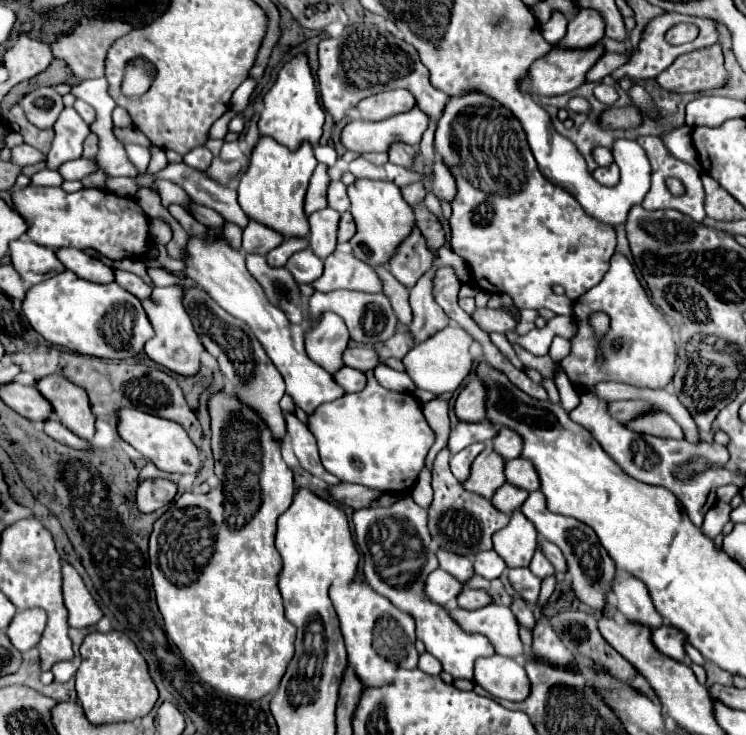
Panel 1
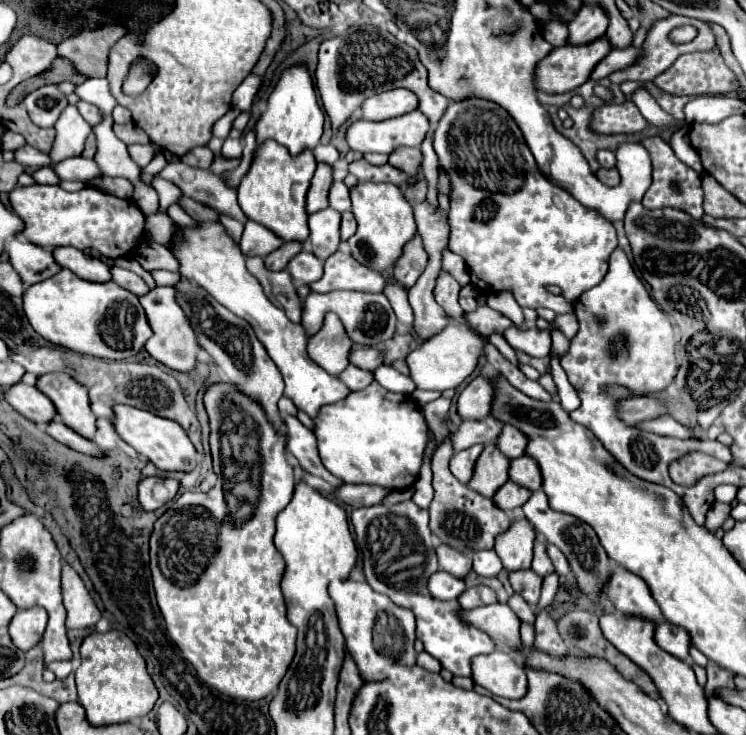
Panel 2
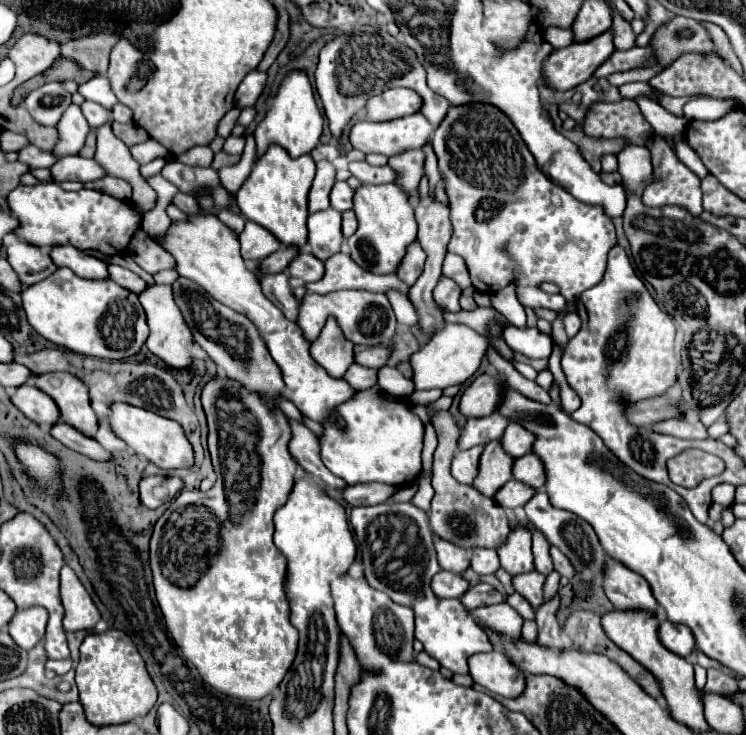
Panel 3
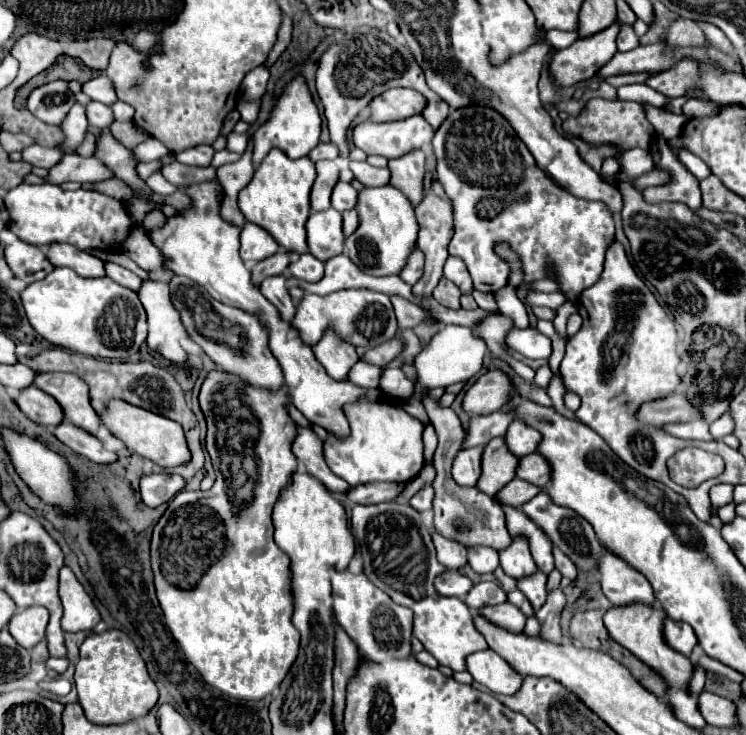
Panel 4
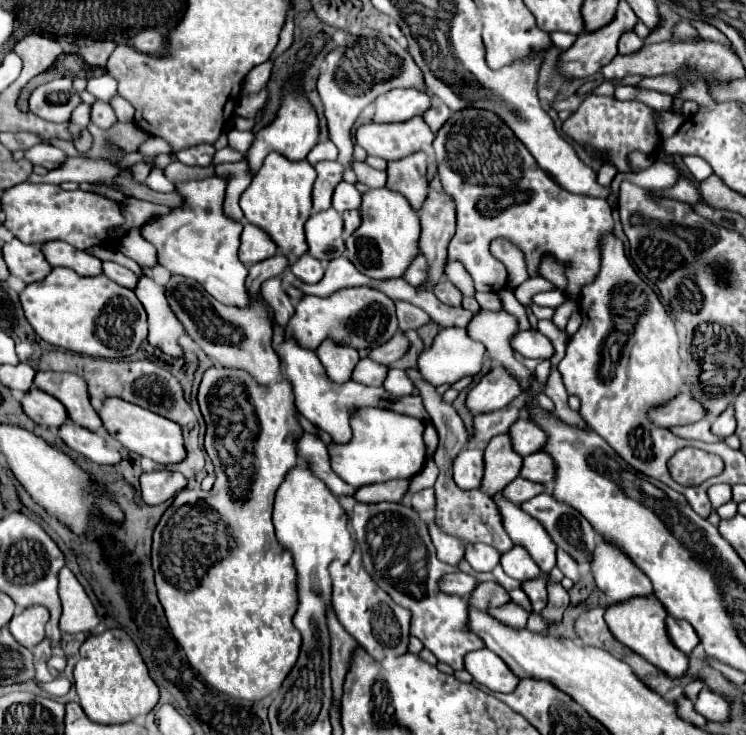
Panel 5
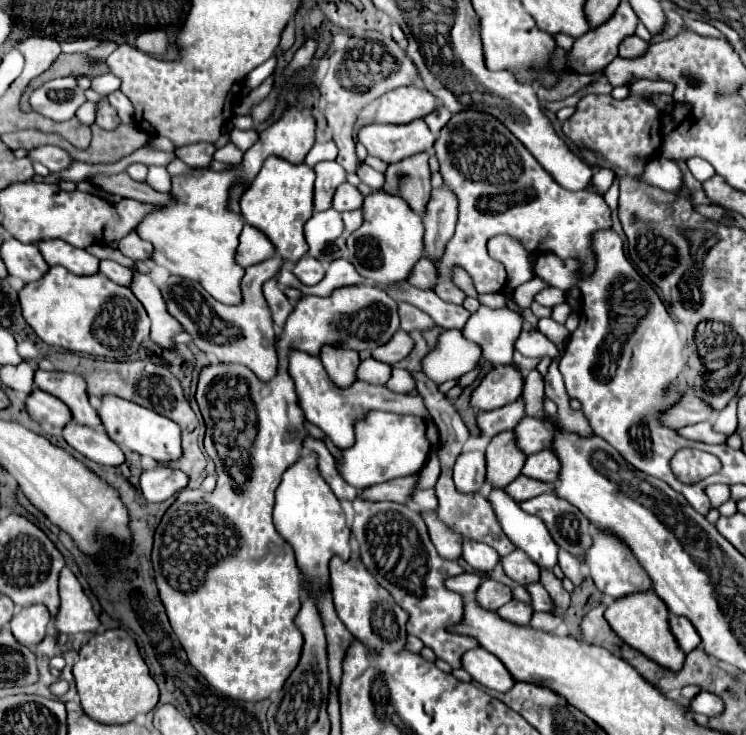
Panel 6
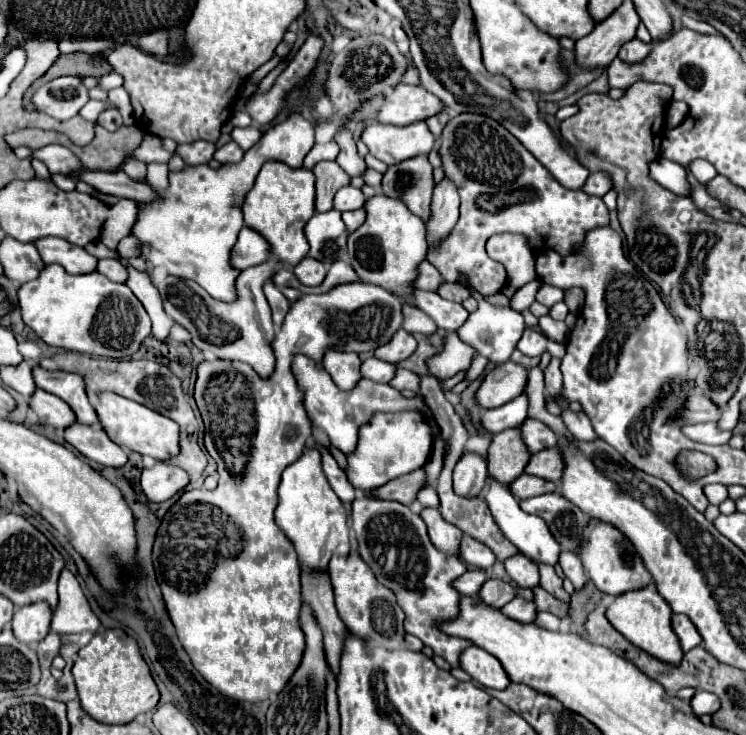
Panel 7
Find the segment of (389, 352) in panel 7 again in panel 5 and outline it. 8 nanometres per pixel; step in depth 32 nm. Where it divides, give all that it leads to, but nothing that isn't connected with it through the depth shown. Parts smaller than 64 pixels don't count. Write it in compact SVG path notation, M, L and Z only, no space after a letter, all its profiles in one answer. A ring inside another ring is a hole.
M402 332L394 334L392 340L388 340L384 346L376 346L368 352L368 358L372 358L374 362L380 362L384 366L396 362L398 358L402 358L402 354L408 350L408 340Z

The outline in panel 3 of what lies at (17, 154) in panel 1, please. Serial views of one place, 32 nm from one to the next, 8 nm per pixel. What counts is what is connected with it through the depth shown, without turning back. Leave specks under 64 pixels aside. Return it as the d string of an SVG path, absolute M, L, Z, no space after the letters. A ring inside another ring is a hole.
M32 144L24 146L18 152L18 160L24 162L24 164L28 164L30 168L50 168L56 162L56 158L54 158L52 152L44 152L44 150L40 150L40 148L32 146Z

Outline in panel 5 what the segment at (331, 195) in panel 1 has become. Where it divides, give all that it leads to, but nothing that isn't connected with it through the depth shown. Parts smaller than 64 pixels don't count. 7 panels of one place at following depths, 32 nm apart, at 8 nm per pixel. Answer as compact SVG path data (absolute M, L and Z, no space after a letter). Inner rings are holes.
M340 182L334 190L334 196L332 196L332 206L338 210L338 212L346 212L346 210L354 210L360 206L360 192L348 184L348 182Z

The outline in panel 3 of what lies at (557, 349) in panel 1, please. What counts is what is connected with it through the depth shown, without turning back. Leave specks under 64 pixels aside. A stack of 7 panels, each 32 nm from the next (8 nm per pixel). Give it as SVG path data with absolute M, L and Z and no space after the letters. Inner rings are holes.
M562 314L552 322L552 340L554 340L554 344L556 344L558 348L564 350L566 344L568 344L568 336L566 336L566 332L564 332L564 328L562 328L560 318L562 318Z

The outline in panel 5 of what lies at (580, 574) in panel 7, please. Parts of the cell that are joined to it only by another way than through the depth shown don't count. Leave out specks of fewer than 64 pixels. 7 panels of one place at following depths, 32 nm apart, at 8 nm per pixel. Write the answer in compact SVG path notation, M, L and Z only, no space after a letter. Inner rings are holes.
M556 550L556 566L562 570L562 574L566 578L570 578L572 582L580 580L580 572L578 572L578 564L564 552L564 550Z

